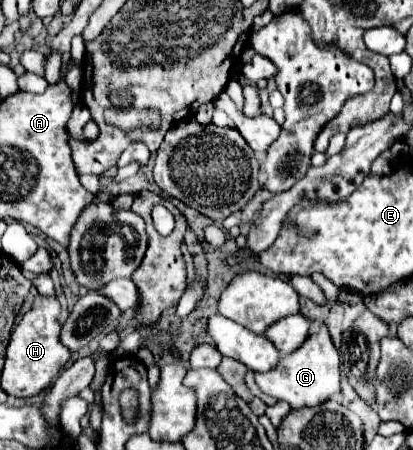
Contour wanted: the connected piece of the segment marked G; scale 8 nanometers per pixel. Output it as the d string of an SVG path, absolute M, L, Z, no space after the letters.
M320 325L318 331L312 333L306 339L306 343L302 343L302 347L298 347L298 351L292 351L290 355L282 355L274 371L254 373L254 381L266 395L286 401L292 409L304 405L314 407L328 401L332 395L340 393L340 359L326 325Z

